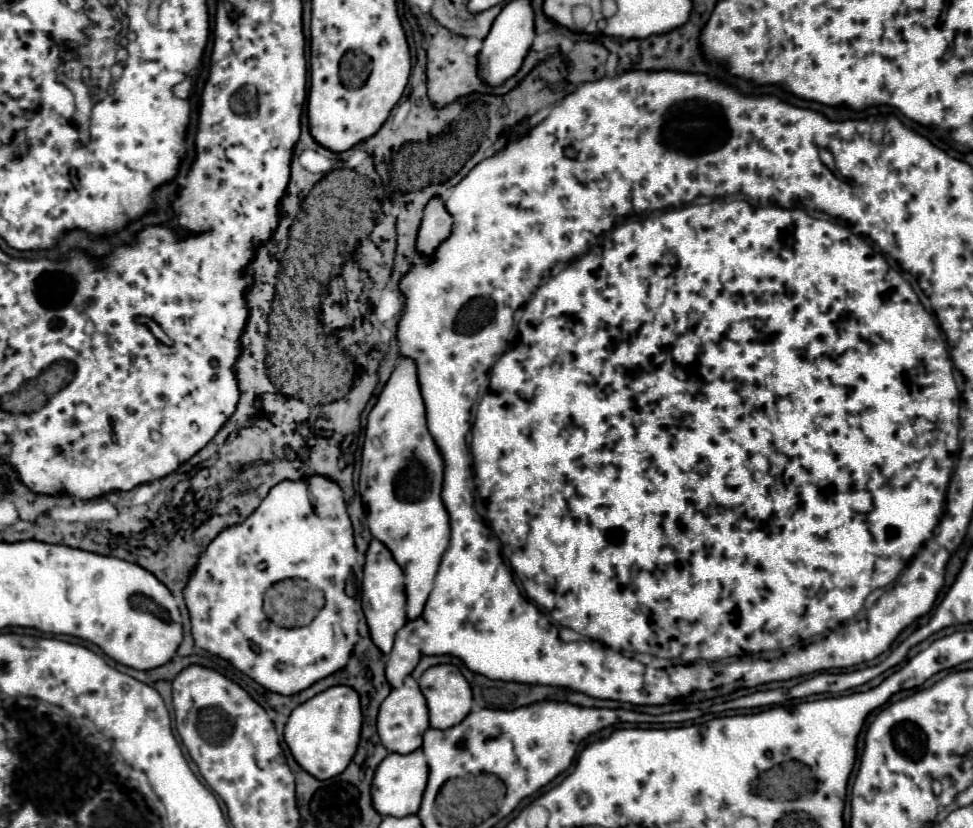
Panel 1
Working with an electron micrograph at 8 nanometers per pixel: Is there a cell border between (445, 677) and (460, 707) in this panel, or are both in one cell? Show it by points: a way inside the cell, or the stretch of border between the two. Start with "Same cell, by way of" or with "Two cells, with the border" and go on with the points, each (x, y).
Same cell, by way of (447, 702)

